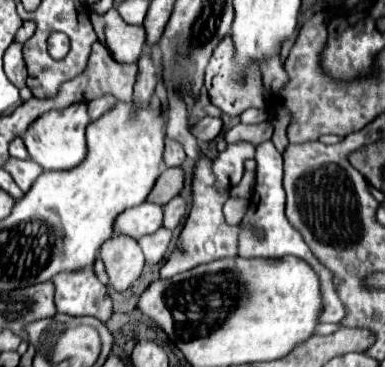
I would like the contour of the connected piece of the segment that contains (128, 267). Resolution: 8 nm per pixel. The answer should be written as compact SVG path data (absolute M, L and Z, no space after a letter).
M117 235L105 241L105 245L101 245L101 259L105 263L109 285L115 291L125 291L131 287L131 283L139 279L145 265L139 243L125 235Z

